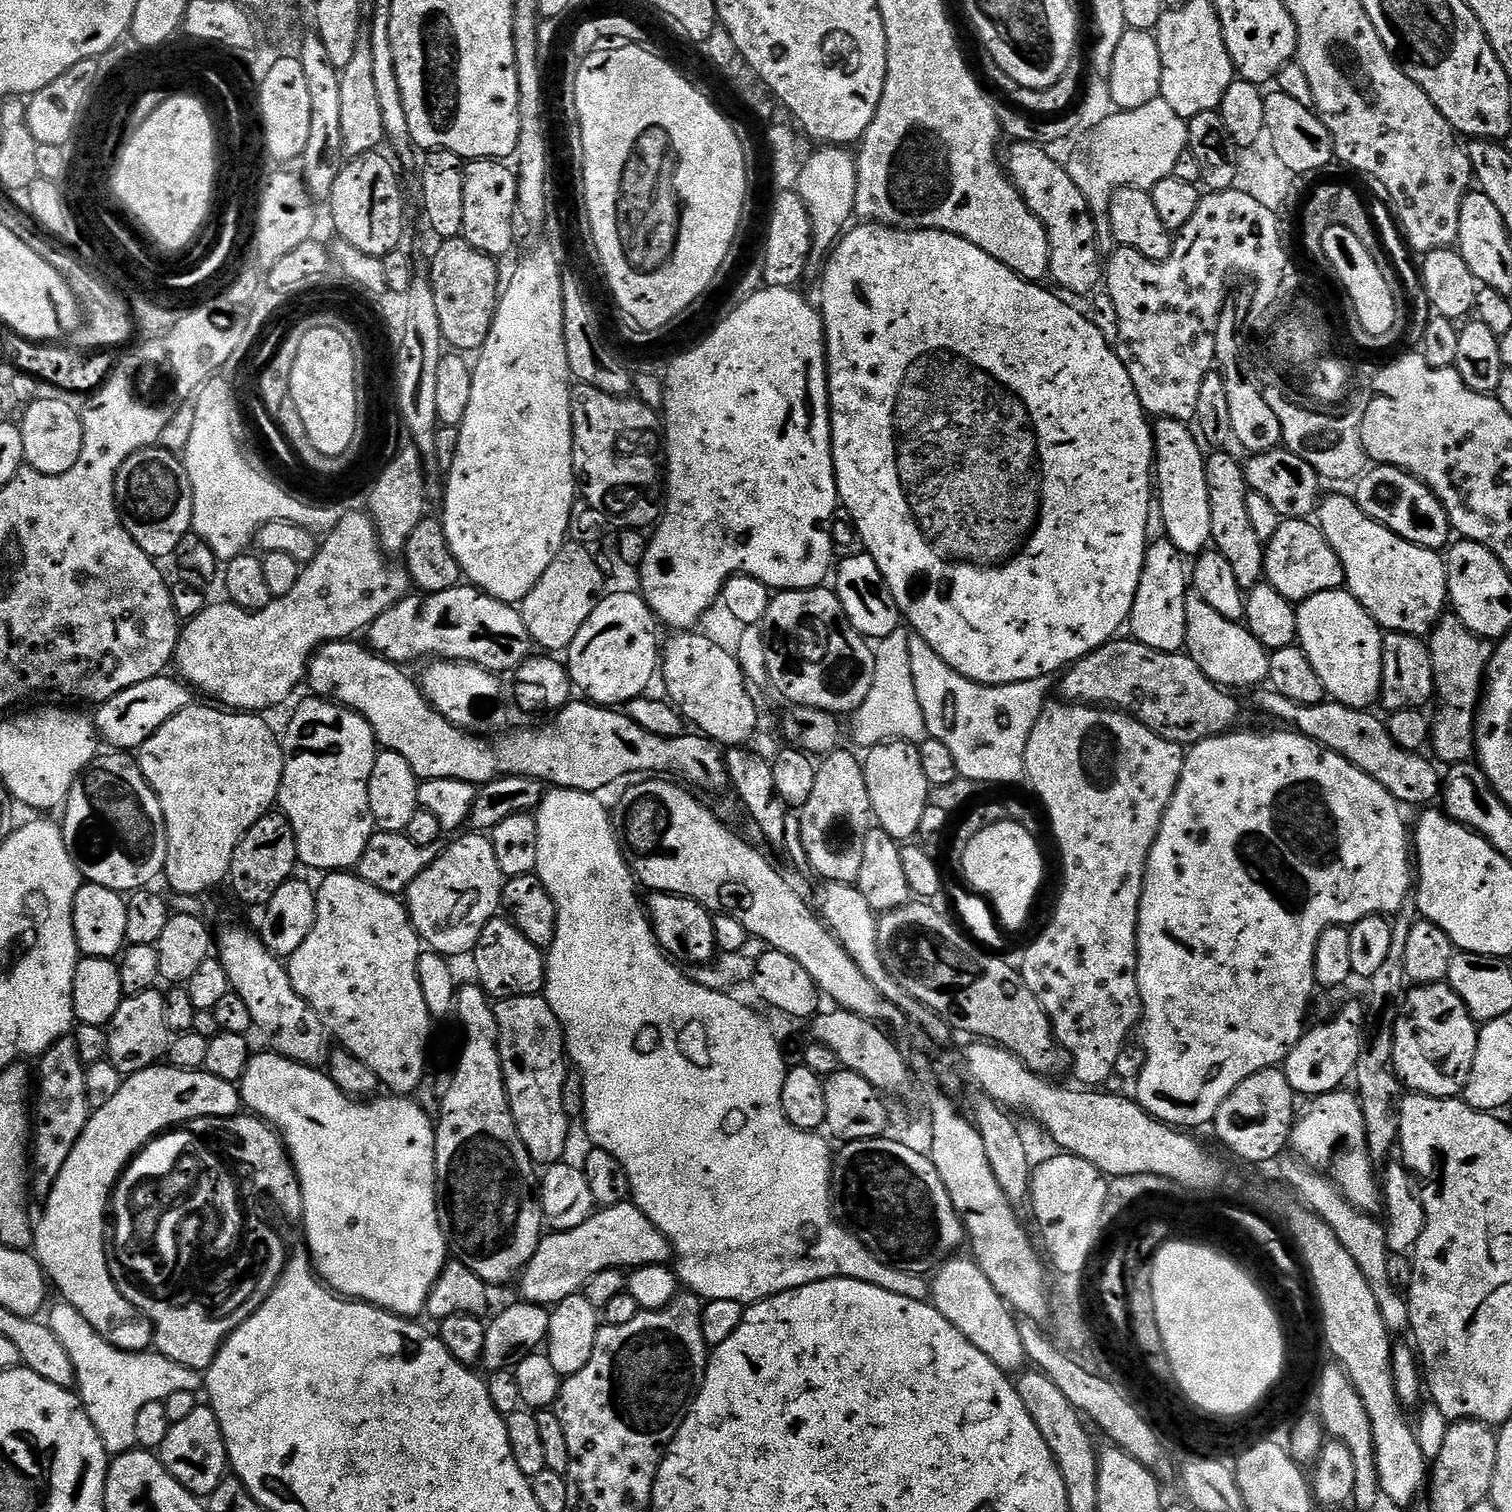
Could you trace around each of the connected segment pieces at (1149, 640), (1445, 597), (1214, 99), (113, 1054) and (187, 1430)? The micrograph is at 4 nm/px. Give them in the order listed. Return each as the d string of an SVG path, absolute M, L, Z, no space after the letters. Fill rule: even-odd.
M1171 546L1153 547L1147 553L1144 569L1144 585L1140 599L1136 601L1136 612L1130 617L1130 632L1135 639L1154 646L1154 650L1183 653L1188 630L1186 610L1186 590L1189 581L1184 581L1184 564L1175 548Z
M1355 503L1344 504L1332 516L1331 535L1350 573L1350 591L1375 616L1381 629L1394 636L1424 642L1449 615L1452 606L1447 567L1432 561L1431 551L1398 536L1377 520L1369 520Z
M1198 2L1193 8L1165 15L1160 41L1166 66L1164 96L1170 103L1189 118L1220 108L1238 73L1232 64L1222 22L1211 3Z
M159 987L146 990L137 996L125 996L118 1006L118 1014L108 1025L107 1061L113 1064L121 1077L127 1078L136 1072L159 1065L167 1057L174 1033L167 1026L167 1002L165 993L160 993Z
M198 1406L194 1414L171 1425L165 1441L158 1449L158 1455L165 1470L197 1498L209 1497L224 1480L230 1468L226 1442L222 1438L220 1423L211 1406Z

